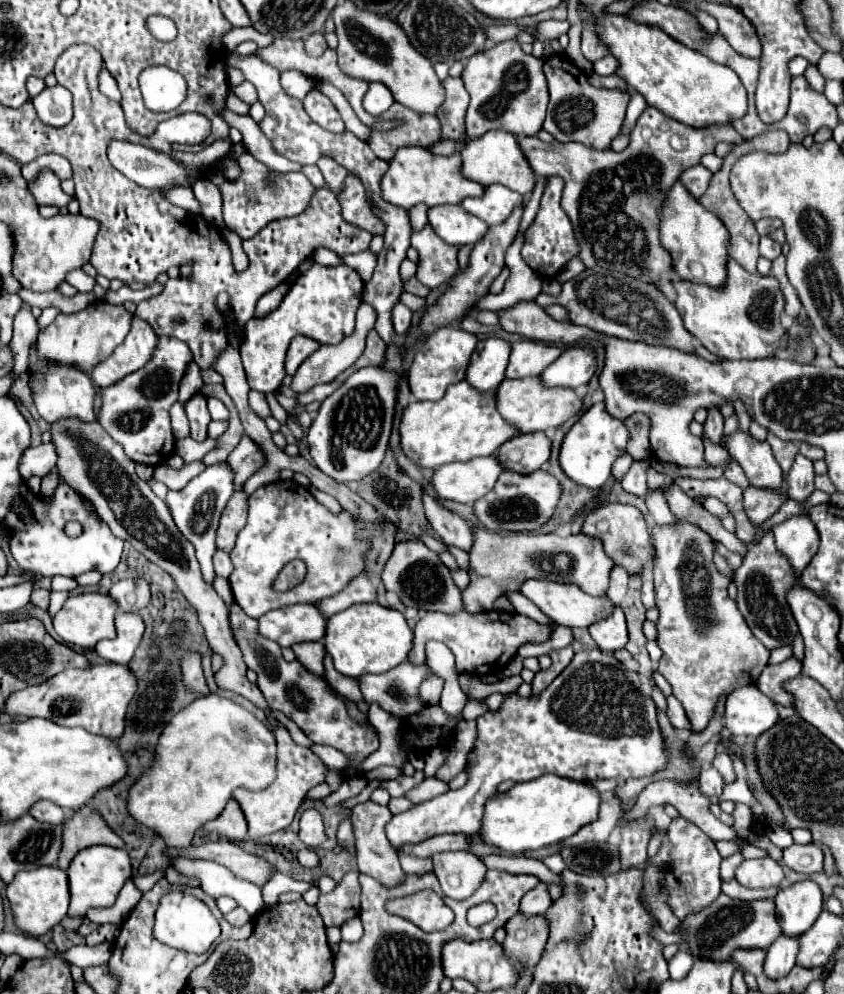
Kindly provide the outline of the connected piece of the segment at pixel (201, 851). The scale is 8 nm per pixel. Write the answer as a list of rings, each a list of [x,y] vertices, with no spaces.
[[[206,841],[198,847],[188,847],[188,849],[168,849],[168,855],[178,855],[184,853],[190,859],[210,859],[216,861],[224,867],[228,867],[234,875],[264,887],[264,883],[276,873],[276,867],[272,863],[268,863],[266,859],[252,855],[248,851],[244,851],[240,845],[228,843],[228,841]]]

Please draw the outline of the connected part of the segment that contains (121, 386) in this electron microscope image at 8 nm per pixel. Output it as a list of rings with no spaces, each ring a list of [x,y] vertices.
[[[160,337],[158,347],[152,355],[152,361],[136,371],[134,375],[124,377],[112,387],[102,389],[102,411],[100,425],[110,433],[126,451],[126,455],[136,463],[160,465],[174,451],[174,437],[170,429],[170,407],[178,399],[178,385],[186,373],[192,355],[188,353],[186,343],[180,339]]]

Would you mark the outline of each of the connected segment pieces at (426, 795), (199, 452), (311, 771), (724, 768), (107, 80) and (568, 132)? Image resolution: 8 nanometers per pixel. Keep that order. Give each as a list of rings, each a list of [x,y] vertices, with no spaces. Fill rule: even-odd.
[[[424,779],[422,783],[418,783],[412,791],[406,793],[406,797],[414,803],[420,803],[420,801],[426,801],[426,799],[434,799],[436,795],[442,795],[448,791],[448,785],[442,783],[440,779]]]
[[[189,436],[178,440],[176,445],[180,445],[180,456],[183,458],[184,464],[188,464],[203,459],[206,453],[218,447],[218,441],[206,439],[206,441],[197,442]]]
[[[280,725],[280,729],[276,729],[274,735],[278,741],[278,777],[276,777],[276,781],[268,789],[262,789],[262,791],[236,789],[232,793],[232,797],[240,803],[244,815],[246,815],[248,835],[252,835],[252,837],[270,835],[280,829],[286,829],[292,823],[298,807],[302,805],[308,789],[314,785],[320,785],[324,781],[324,773],[326,773],[324,763],[308,747],[294,743],[288,729],[284,729]]]
[[[718,753],[716,759],[712,761],[712,767],[714,767],[716,771],[720,771],[724,783],[736,781],[736,773],[734,773],[734,767],[732,767],[732,759],[730,759],[726,753]]]
[[[106,69],[100,73],[100,91],[102,91],[110,101],[120,103],[120,91],[118,91],[118,85],[116,85],[116,81],[112,79],[112,75],[110,75]]]
[[[566,55],[548,57],[544,61],[544,75],[548,79],[550,103],[542,129],[554,135],[554,139],[562,143],[578,141],[592,149],[608,149],[610,141],[616,135],[620,135],[630,95],[614,89],[592,87],[586,75],[574,63],[570,63]]]

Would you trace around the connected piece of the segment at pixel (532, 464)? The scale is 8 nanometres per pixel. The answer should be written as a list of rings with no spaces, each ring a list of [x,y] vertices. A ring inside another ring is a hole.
[[[520,433],[500,447],[498,457],[508,469],[516,469],[518,473],[532,473],[550,459],[550,447],[552,443],[546,433]],[[506,455],[516,455],[516,463],[508,461]]]

